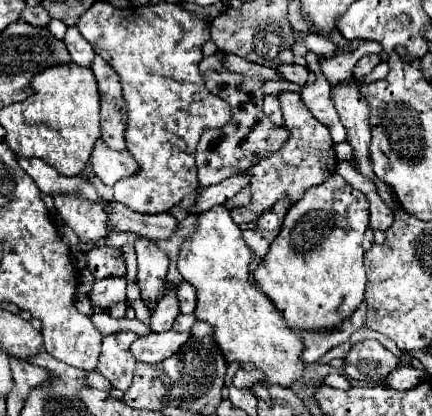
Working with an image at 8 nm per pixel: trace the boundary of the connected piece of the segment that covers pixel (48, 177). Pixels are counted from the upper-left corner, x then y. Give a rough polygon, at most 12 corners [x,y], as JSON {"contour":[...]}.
{"contour":[[17,157],[37,187],[51,193],[83,193],[99,199],[83,175],[63,177],[43,159]]}

